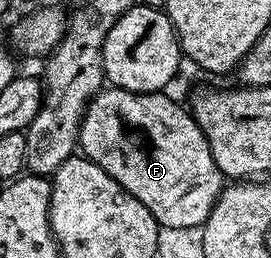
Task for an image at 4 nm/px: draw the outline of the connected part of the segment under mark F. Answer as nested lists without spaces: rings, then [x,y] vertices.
[[[114,87],[101,88],[88,101],[87,108],[83,113],[83,120],[79,125],[78,148],[81,150],[82,156],[93,163],[97,163],[97,167],[101,167],[101,171],[105,171],[108,178],[118,185],[126,196],[137,199],[140,205],[144,205],[147,209],[147,216],[157,219],[157,223],[162,228],[203,226],[210,212],[213,211],[214,205],[217,204],[219,194],[223,192],[225,178],[222,171],[217,167],[217,163],[213,163],[213,151],[209,151],[209,143],[205,139],[201,127],[184,106],[182,109],[173,98],[166,97],[167,95],[163,91],[158,93],[134,93],[133,91],[125,91]]]

